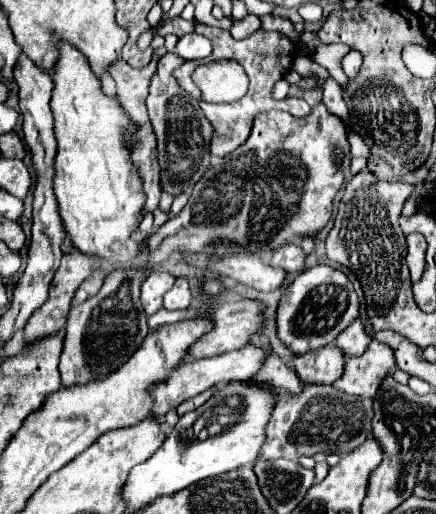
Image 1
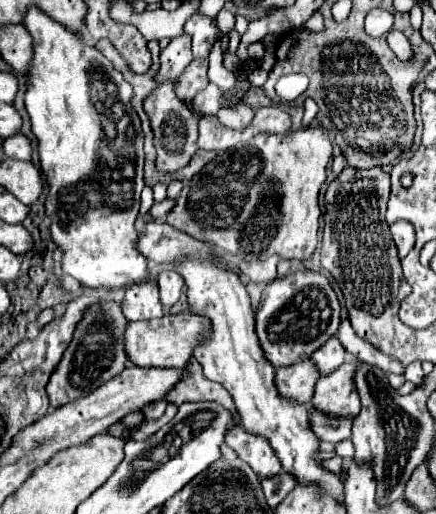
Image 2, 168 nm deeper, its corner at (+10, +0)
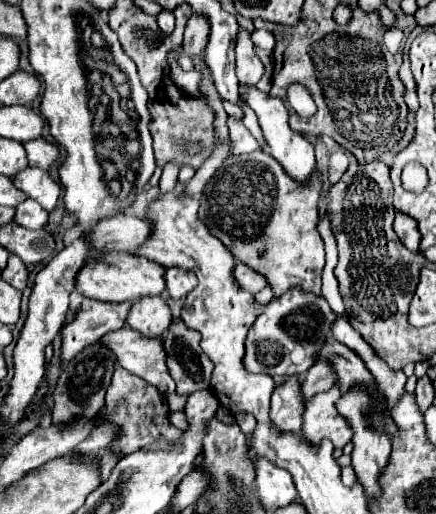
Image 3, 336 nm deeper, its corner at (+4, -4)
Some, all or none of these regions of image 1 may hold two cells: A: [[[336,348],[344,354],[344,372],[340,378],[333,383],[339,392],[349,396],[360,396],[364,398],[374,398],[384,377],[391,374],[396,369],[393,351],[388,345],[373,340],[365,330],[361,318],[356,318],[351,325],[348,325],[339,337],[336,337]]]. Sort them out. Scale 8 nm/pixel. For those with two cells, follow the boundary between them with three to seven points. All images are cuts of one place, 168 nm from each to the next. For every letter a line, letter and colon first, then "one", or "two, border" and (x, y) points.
A: two, border (372, 339), (357, 356), (345, 358)

